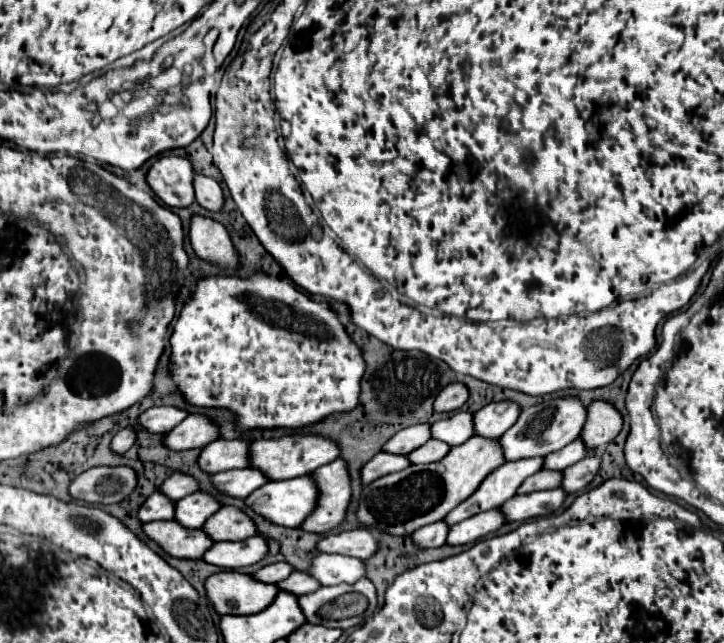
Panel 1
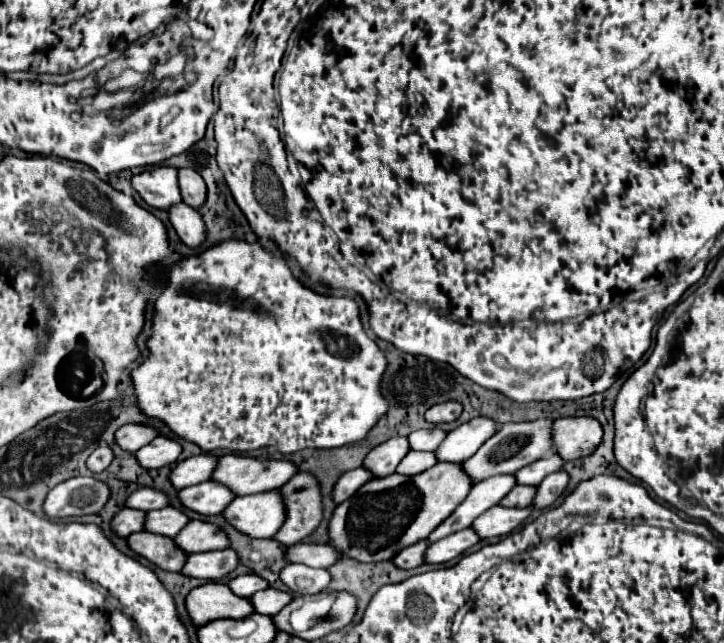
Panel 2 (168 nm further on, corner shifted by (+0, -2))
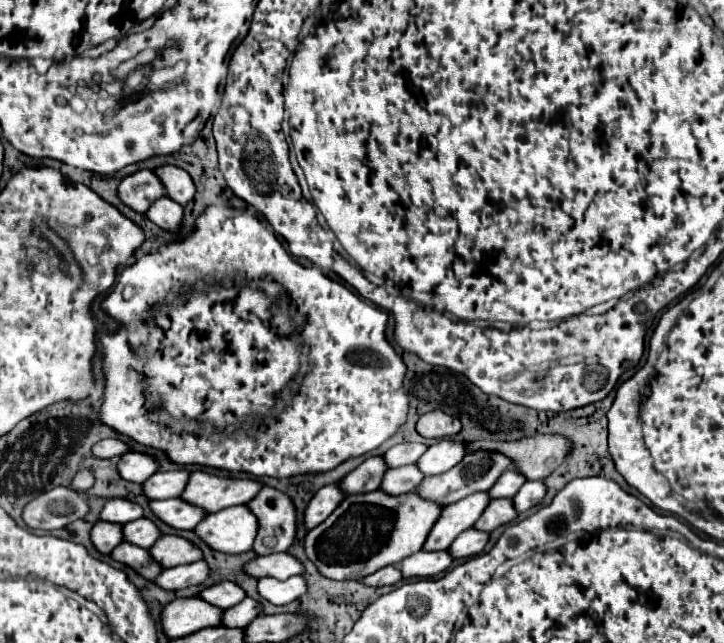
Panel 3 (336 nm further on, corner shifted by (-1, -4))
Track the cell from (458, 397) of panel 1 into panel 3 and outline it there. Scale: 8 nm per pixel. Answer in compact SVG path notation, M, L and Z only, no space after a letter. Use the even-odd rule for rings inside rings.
M431 411L417 421L417 431L427 439L445 439L461 431L461 421L445 415L443 411Z

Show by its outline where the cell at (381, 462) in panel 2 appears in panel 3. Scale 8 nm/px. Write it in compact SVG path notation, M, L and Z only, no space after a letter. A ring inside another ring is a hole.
M369 457L355 471L351 471L339 481L339 489L343 491L345 497L351 493L359 495L359 493L377 491L385 471L387 471L387 465L383 463L383 457Z

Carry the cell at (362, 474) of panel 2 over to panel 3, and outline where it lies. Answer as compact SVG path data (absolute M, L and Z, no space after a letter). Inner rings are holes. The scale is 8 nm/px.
M327 485L319 493L315 493L303 513L305 529L309 531L309 529L317 527L319 523L323 523L341 501L343 501L343 495L341 495L341 491L337 491L337 485Z

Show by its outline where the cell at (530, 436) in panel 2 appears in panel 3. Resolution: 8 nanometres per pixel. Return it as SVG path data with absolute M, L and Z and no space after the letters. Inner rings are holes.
M475 451L465 455L453 469L449 469L447 473L441 475L433 475L433 477L425 477L423 483L419 483L419 489L415 489L415 493L419 497L437 501L441 507L447 507L449 503L457 503L459 499L479 493L479 491L489 491L493 487L493 483L497 481L497 477L511 467L511 461L499 453L489 453L489 451Z

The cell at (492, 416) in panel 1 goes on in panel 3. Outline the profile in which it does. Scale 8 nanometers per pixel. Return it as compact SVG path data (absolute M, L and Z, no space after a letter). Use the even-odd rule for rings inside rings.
M443 439L443 441L431 445L425 451L425 455L417 459L415 465L419 467L419 471L423 471L425 477L431 477L431 475L439 475L439 473L449 471L463 457L465 457L465 445L463 443Z

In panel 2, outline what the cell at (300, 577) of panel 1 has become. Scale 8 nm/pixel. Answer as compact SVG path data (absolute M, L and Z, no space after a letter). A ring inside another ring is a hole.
M264 589L264 591L258 591L250 597L256 613L262 613L262 615L274 615L274 613L280 613L280 609L284 609L290 601L292 601L292 595L288 591L280 591L280 589Z

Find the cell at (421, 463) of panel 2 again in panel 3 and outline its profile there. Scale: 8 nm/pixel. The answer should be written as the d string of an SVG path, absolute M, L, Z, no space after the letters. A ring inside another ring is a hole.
M405 465L397 469L387 469L379 491L387 491L387 495L403 495L411 493L423 479L423 473L415 465Z

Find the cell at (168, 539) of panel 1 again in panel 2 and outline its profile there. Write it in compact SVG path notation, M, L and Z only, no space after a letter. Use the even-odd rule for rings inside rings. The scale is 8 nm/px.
M132 533L128 537L128 545L138 555L146 557L156 567L162 567L166 571L180 571L188 559L186 553L182 553L178 545L174 545L172 537L158 537L158 533Z

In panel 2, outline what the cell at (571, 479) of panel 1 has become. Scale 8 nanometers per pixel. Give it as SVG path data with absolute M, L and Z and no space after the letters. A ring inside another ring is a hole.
M556 471L552 475L548 475L540 485L538 485L538 495L534 497L534 507L538 505L538 509L546 509L550 507L568 487L570 477L566 477L566 471Z

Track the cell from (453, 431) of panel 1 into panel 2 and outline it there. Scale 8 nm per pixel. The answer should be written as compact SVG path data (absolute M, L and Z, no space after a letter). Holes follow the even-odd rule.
M418 429L414 433L408 435L408 441L410 441L410 449L416 449L416 451L436 451L438 445L444 441L448 431L444 429Z

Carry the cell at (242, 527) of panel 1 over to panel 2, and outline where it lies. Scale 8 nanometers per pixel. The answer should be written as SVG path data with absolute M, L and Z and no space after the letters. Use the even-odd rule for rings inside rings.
M190 521L176 537L176 545L186 553L202 553L226 549L230 545L230 537L218 525L208 521Z

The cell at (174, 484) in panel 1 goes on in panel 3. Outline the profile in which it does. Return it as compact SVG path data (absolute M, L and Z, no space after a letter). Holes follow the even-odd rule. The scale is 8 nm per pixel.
M109 499L99 513L99 521L119 523L119 525L135 521L139 517L143 517L143 509L127 499Z

